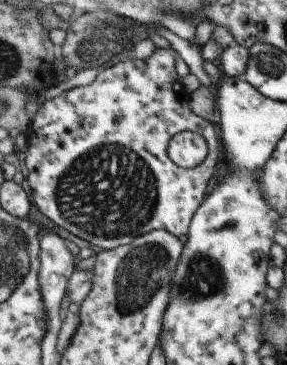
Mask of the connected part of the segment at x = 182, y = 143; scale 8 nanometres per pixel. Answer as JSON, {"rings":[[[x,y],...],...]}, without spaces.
{"rings":[[[187,130],[172,137],[168,151],[176,165],[182,169],[194,169],[206,161],[209,145],[203,135]]]}

